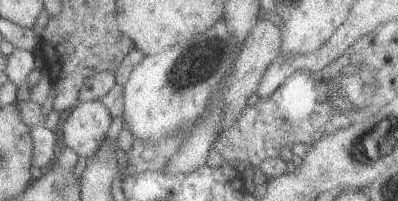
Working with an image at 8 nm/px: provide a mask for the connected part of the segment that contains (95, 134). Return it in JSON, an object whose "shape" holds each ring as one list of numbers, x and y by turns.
{"shape":[[99,100,80,101,60,127,64,147,89,159,102,145,110,121,111,116]]}

